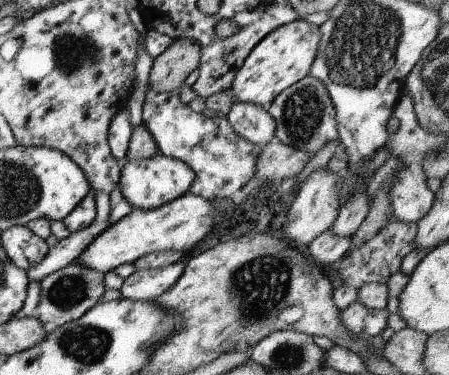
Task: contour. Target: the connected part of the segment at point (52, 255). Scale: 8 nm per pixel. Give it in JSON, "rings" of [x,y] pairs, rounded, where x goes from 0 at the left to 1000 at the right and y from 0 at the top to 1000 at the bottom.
{"rings":[[[220,509],[207,512],[214,555],[209,584],[189,608],[154,619],[145,635],[107,664],[91,699],[62,715],[56,725],[65,749],[89,752],[107,731],[163,701],[171,680],[187,669],[189,656],[241,605],[245,597],[243,520]]]}

